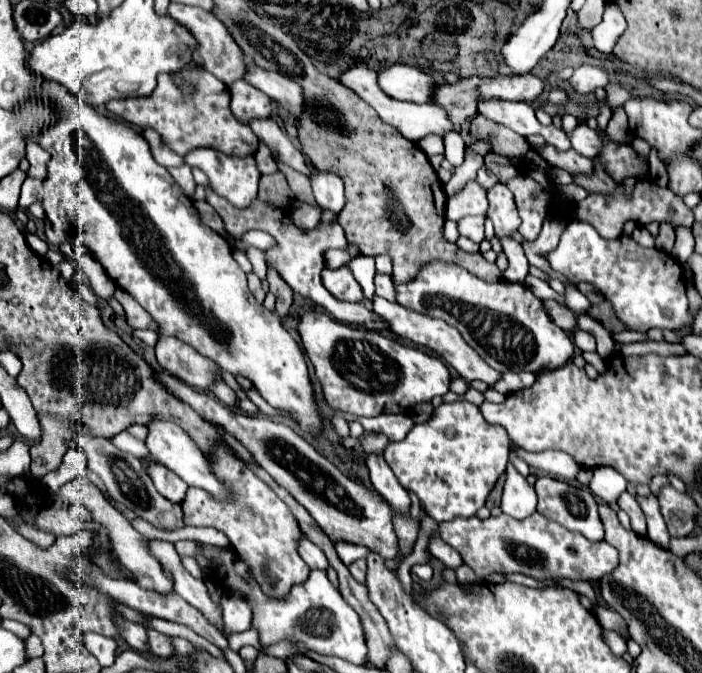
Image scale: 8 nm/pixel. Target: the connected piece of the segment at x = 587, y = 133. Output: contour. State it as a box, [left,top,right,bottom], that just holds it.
[568,123,602,159]

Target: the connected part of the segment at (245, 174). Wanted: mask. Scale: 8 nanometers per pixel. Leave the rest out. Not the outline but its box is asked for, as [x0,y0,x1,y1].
[184,147,260,209]

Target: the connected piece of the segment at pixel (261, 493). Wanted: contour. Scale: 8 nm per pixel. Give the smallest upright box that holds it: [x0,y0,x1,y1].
[182,453,310,597]

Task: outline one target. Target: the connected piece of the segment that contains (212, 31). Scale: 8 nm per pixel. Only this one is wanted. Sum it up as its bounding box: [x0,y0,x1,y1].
[168,3,246,85]

